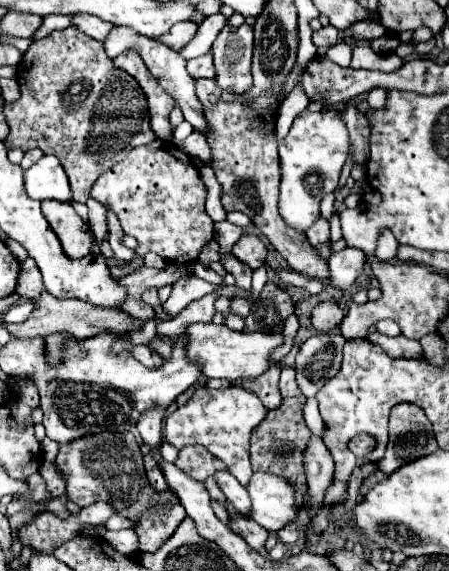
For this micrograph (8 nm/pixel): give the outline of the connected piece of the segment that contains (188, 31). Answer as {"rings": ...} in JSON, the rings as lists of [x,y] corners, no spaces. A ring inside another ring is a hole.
{"rings":[[[182,21],[182,23],[176,23],[168,35],[160,37],[162,43],[166,43],[168,47],[172,47],[174,51],[180,51],[194,35],[196,35],[196,29],[198,25],[190,23],[190,21]]]}

